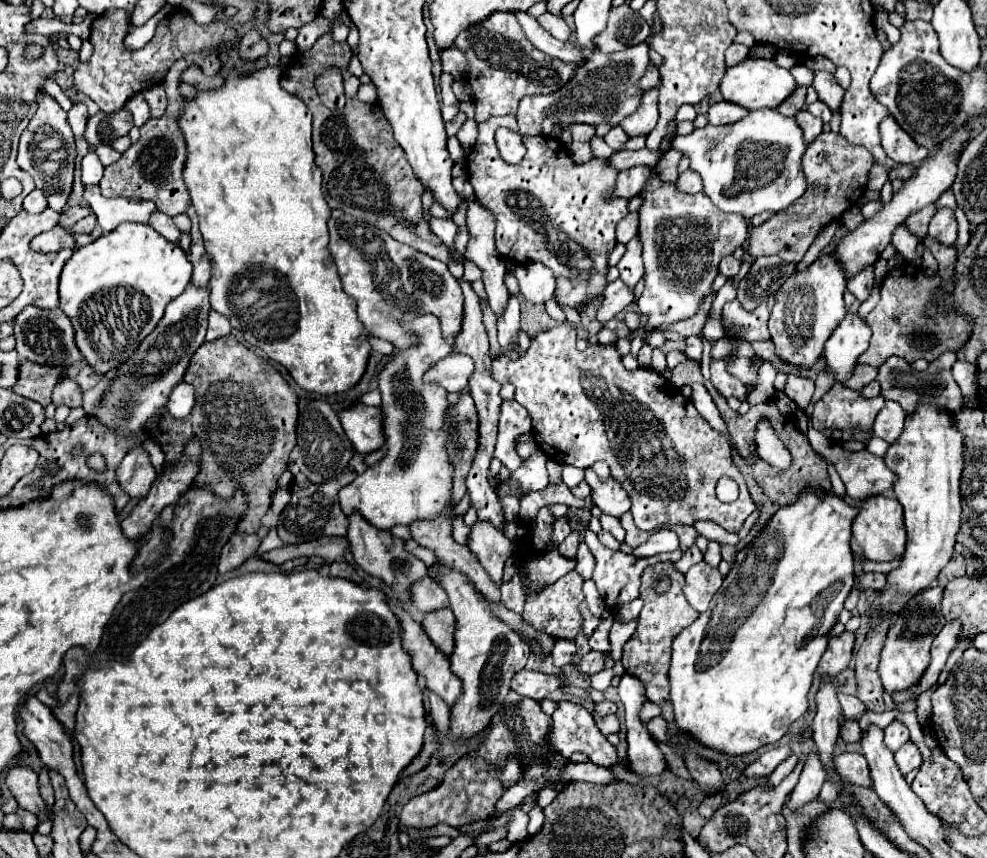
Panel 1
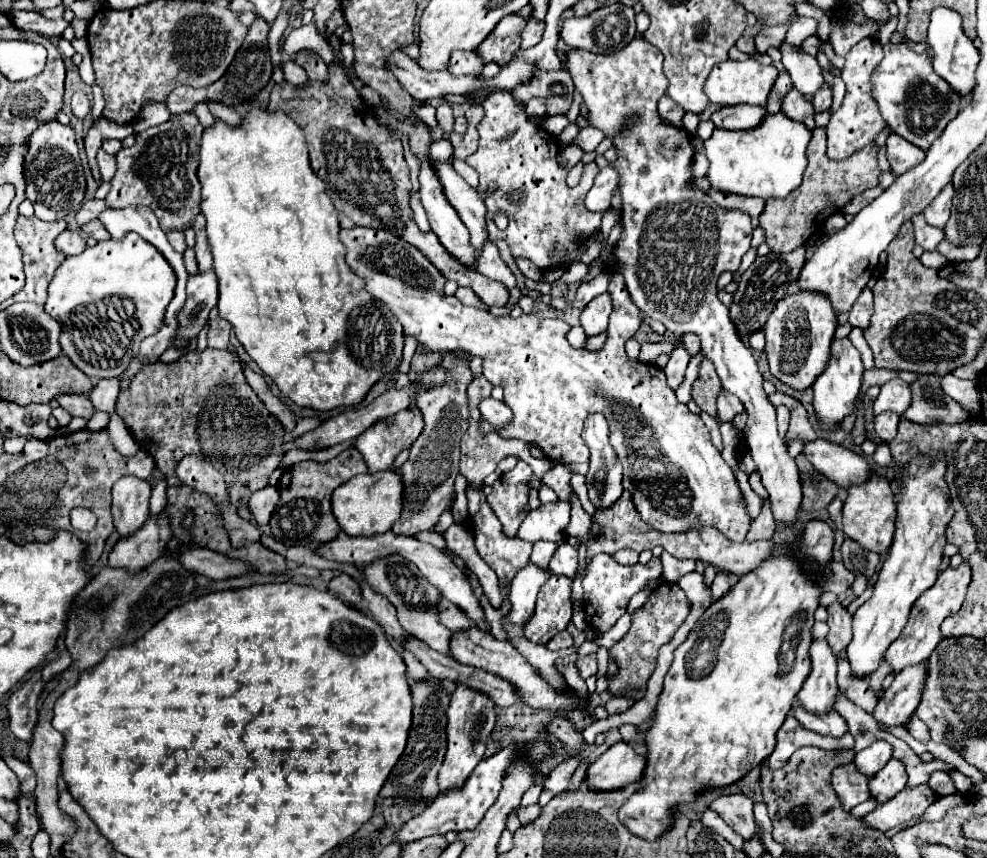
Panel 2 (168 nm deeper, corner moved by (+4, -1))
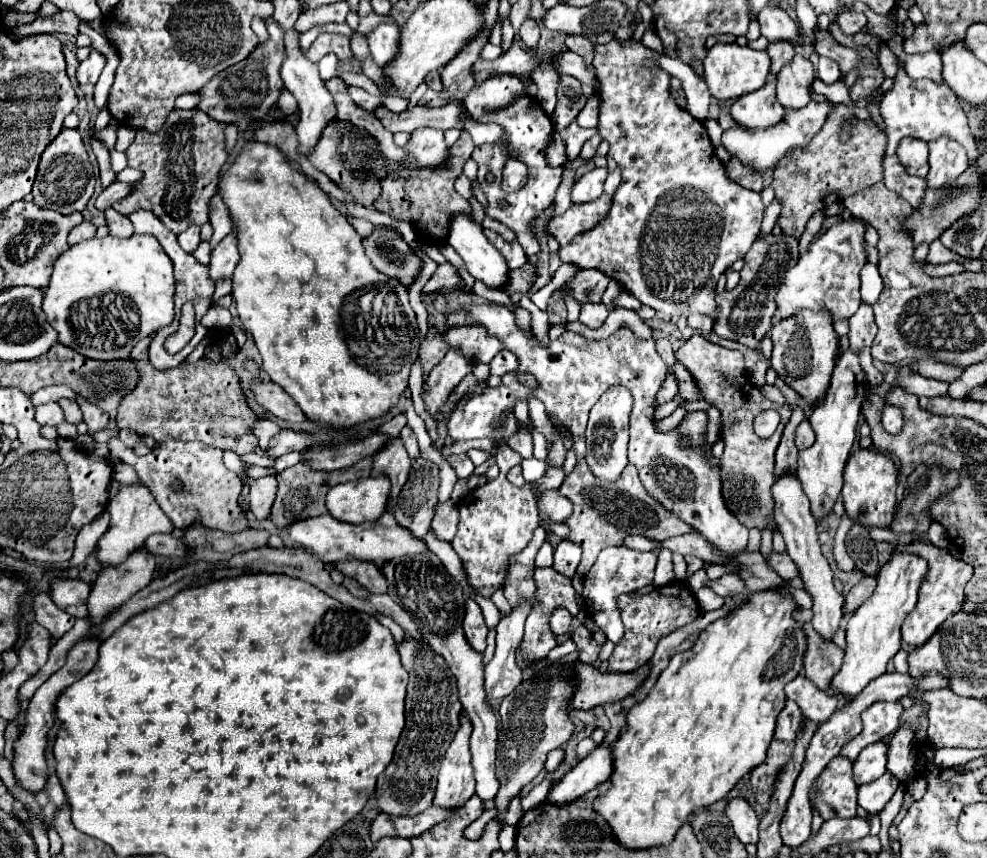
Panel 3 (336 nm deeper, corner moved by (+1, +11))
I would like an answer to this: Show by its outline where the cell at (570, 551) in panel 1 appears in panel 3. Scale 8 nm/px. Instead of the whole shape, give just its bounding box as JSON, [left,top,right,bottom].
[554,541,582,579]

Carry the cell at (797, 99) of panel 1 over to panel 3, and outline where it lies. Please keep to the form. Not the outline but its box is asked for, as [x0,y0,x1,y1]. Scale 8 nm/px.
[766,41,796,81]

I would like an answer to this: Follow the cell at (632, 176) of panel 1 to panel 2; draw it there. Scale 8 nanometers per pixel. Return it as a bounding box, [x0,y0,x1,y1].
[585,165,619,211]

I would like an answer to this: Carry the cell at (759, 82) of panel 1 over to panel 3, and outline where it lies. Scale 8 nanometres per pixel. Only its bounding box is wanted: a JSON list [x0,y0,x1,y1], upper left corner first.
[702,43,770,101]

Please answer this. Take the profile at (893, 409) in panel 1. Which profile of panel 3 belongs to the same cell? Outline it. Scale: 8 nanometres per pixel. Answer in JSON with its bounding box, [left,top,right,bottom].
[882,405,904,435]

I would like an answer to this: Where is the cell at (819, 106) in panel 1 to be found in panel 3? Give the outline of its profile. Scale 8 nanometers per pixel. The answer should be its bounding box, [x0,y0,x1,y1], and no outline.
[818,57,840,83]

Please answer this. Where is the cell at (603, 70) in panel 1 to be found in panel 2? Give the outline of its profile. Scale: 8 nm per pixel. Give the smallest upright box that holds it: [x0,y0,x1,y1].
[525,99,545,119]

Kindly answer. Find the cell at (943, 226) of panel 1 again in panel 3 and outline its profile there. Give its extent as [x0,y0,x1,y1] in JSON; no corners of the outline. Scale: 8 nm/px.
[926,135,968,189]

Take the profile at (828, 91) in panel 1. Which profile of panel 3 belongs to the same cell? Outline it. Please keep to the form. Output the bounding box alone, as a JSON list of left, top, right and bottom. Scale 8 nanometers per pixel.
[758,5,800,43]

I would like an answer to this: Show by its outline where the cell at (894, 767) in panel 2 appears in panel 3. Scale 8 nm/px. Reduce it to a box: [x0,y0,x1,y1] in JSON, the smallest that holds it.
[858,773,900,815]

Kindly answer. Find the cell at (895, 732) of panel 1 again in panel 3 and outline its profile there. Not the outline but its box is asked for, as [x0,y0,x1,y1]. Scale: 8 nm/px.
[854,741,888,785]

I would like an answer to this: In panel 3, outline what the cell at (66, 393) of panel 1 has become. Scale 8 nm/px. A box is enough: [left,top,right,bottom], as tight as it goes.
[78,397,110,437]

